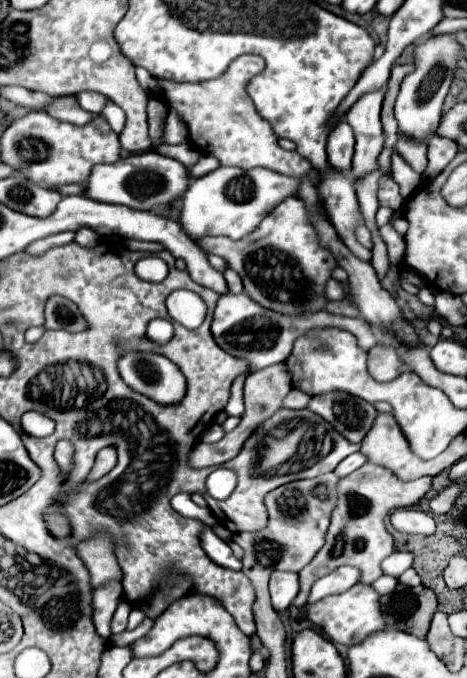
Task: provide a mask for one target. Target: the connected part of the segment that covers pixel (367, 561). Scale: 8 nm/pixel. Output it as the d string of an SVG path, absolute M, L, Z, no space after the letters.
M366 462L356 472L344 476L338 482L338 506L332 514L332 524L326 534L326 544L314 556L314 560L300 570L300 592L294 598L296 608L304 608L312 584L330 574L338 566L356 566L362 570L362 584L372 584L384 572L380 568L382 560L394 552L394 538L388 534L384 518L396 510L416 504L430 490L430 476L422 476L412 482L398 480L390 470Z

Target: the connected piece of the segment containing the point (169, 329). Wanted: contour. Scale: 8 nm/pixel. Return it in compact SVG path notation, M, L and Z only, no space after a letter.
M156 318L147 327L147 336L160 345L171 339L173 333L173 325L168 319Z

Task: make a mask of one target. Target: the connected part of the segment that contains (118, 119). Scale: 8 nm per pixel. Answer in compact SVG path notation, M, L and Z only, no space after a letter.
M108 102L108 104L106 104L106 108L102 110L102 116L108 120L108 124L112 126L112 130L114 130L116 134L120 134L120 132L124 130L126 116L124 116L124 112L122 112L114 102Z

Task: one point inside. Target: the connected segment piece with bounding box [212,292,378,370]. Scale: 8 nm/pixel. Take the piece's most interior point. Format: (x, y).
(243, 328)

